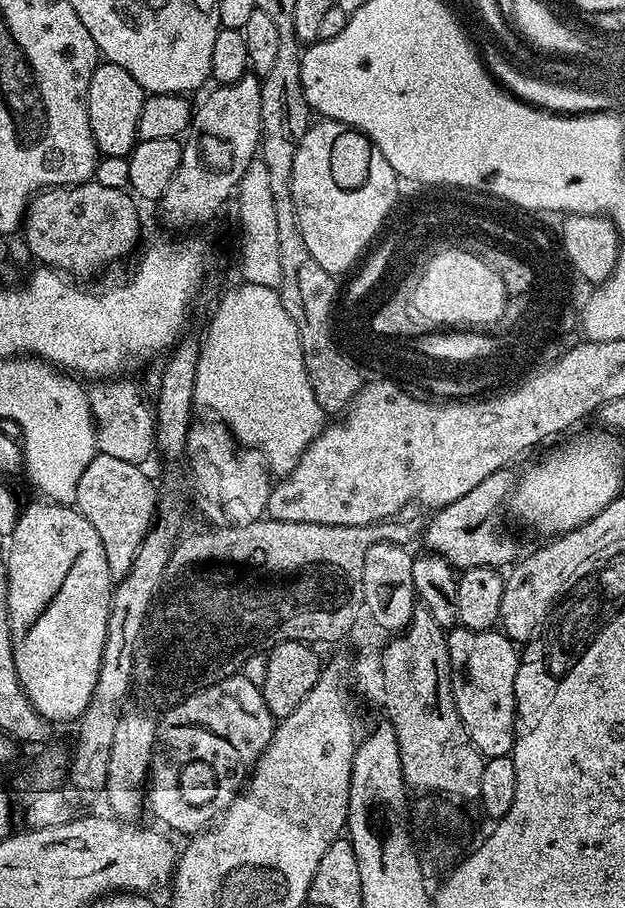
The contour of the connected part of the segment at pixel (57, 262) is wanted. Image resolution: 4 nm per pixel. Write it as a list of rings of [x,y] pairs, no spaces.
[[[95,180],[43,189],[29,201],[22,225],[22,238],[30,246],[35,261],[83,280],[82,278],[96,275],[107,262],[124,257],[137,244],[140,238],[140,214],[135,203],[137,204],[137,201],[129,191],[104,188]]]

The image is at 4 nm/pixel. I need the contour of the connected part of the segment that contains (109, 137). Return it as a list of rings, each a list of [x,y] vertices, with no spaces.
[[[107,62],[97,63],[90,78],[90,90],[86,94],[86,110],[90,114],[90,130],[94,134],[97,153],[101,157],[122,156],[136,147],[139,134],[139,118],[146,99],[146,93],[122,66]]]

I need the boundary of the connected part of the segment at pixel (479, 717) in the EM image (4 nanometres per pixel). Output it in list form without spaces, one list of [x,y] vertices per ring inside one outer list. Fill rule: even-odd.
[[[457,626],[447,637],[454,702],[474,746],[485,758],[509,755],[516,743],[518,719],[514,678],[522,667],[517,645],[499,630],[475,632]]]

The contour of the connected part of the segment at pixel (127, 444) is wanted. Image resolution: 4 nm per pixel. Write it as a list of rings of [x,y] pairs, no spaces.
[[[123,379],[124,382],[110,382],[102,386],[90,388],[88,393],[88,404],[91,406],[93,420],[96,422],[96,446],[97,451],[101,455],[119,458],[124,462],[131,464],[145,465],[146,460],[154,454],[156,445],[156,418],[155,411],[152,409],[151,403],[148,403],[136,391],[135,386]]]

